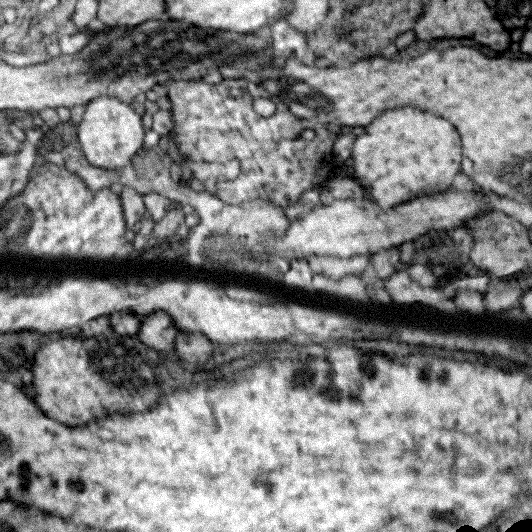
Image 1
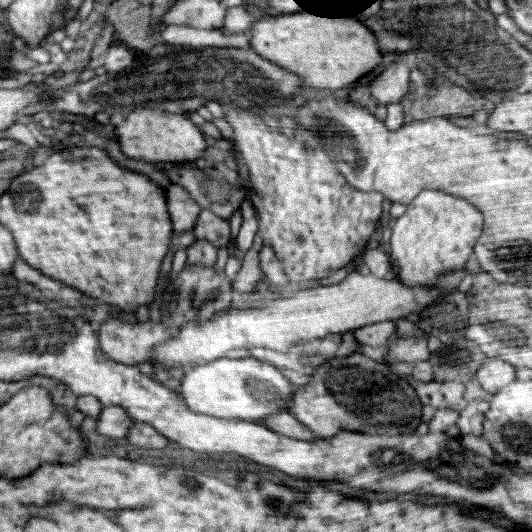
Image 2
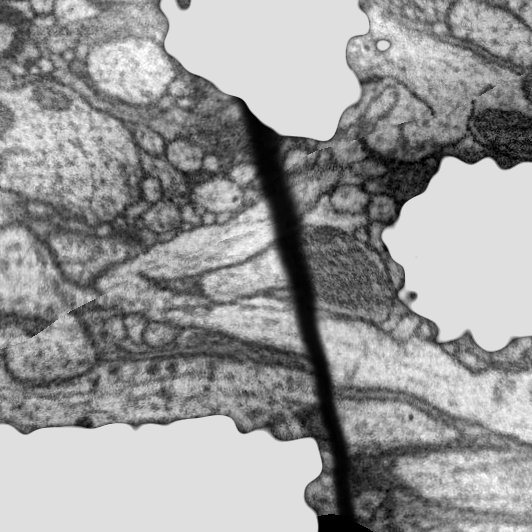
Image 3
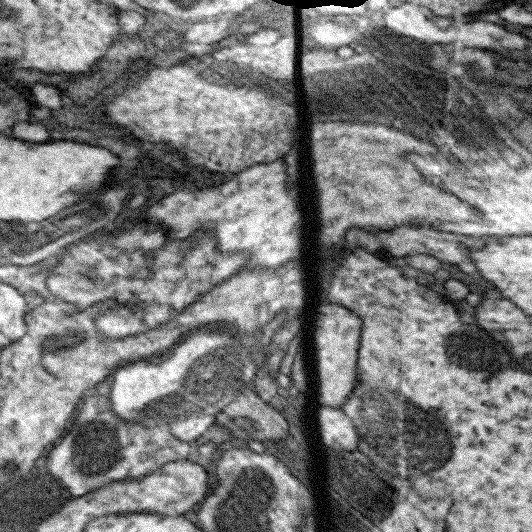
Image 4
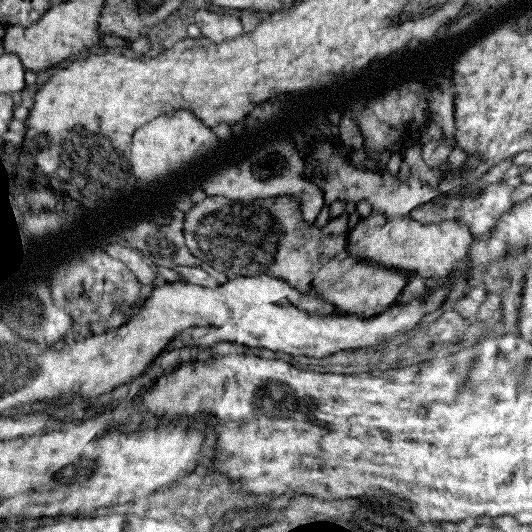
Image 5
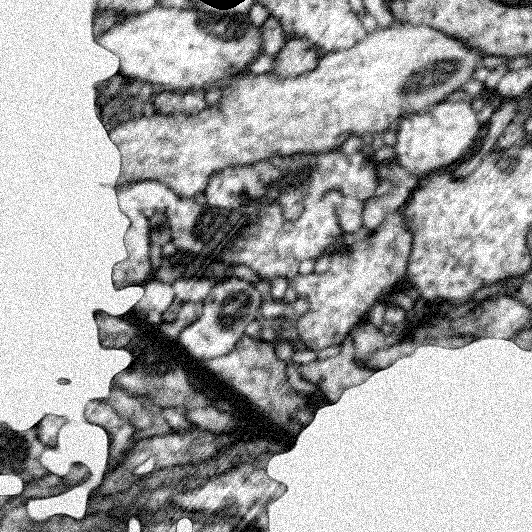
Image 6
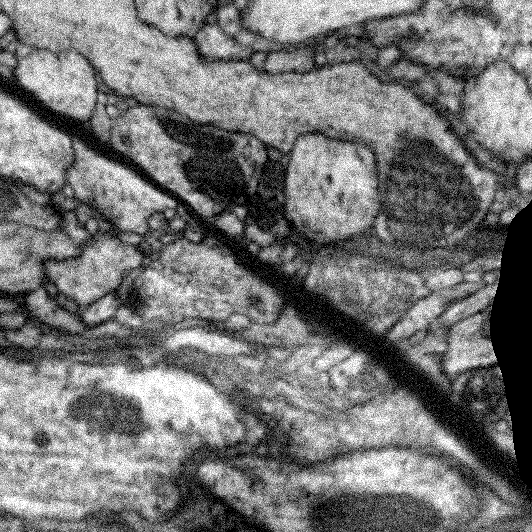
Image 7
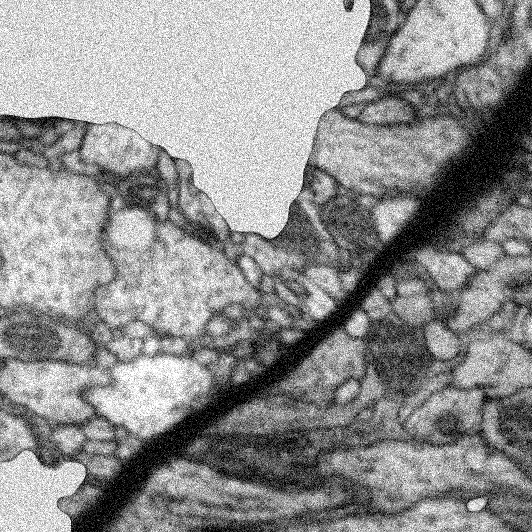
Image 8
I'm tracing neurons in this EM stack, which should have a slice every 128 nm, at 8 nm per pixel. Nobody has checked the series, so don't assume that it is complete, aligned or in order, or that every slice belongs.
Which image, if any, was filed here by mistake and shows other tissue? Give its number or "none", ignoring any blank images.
4

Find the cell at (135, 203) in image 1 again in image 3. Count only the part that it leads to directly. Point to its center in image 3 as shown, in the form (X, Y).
(152, 144)

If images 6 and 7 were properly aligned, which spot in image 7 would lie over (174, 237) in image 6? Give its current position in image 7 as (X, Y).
(264, 186)

